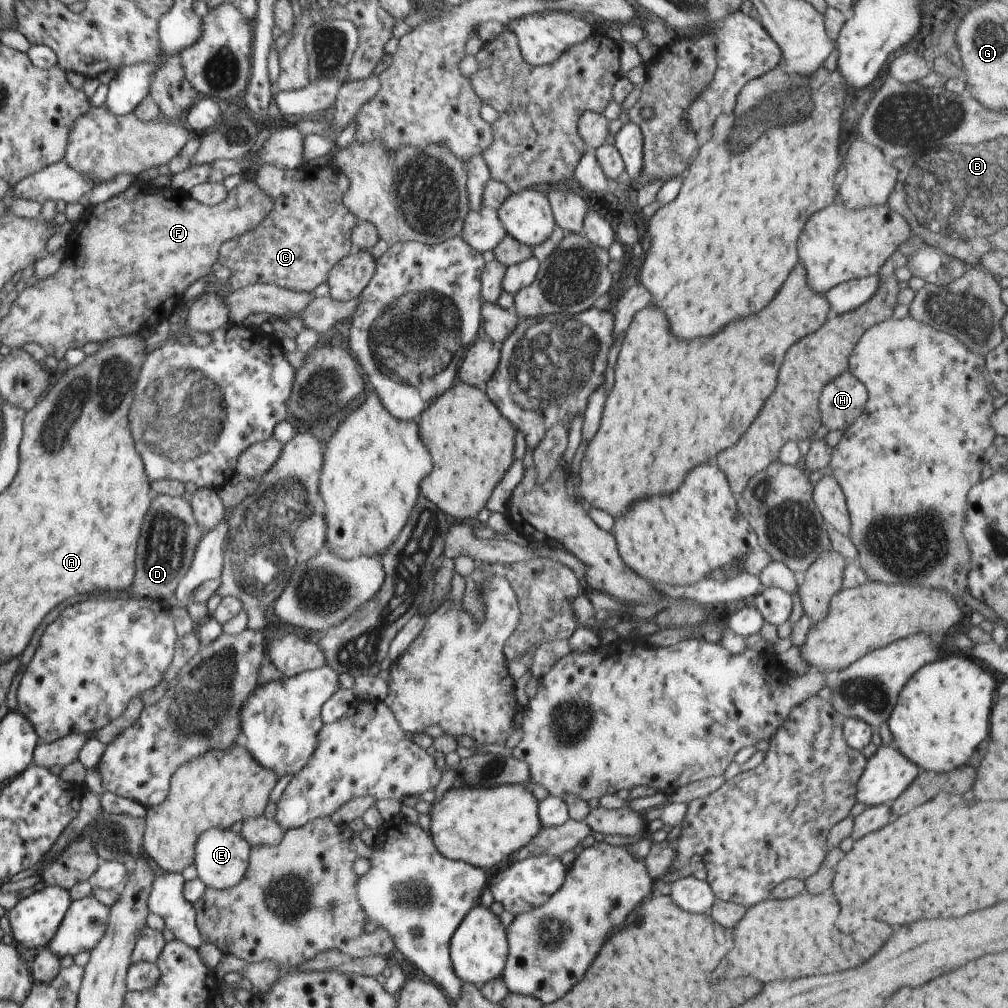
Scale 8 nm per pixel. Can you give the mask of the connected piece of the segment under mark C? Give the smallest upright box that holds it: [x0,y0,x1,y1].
[218,164,359,293]

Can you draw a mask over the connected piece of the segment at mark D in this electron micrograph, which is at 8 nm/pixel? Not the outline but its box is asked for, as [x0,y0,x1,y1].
[126,496,204,602]

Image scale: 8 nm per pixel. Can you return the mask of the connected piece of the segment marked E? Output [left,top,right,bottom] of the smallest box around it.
[195,827,251,890]

